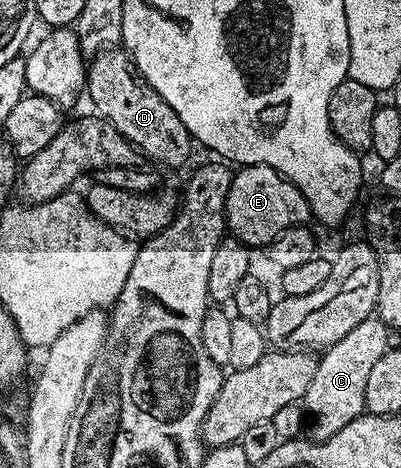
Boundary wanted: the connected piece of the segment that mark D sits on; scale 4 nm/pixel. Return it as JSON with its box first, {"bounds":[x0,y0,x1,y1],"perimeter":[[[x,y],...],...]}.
{"bounds":[86,49,194,167],"perimeter":[[[123,49],[103,50],[87,64],[86,95],[92,98],[96,106],[95,114],[102,119],[108,119],[116,124],[136,148],[141,156],[153,159],[164,167],[180,167],[192,155],[194,140],[189,135],[186,125],[158,97],[158,93],[145,81],[136,70],[131,55]]]}

